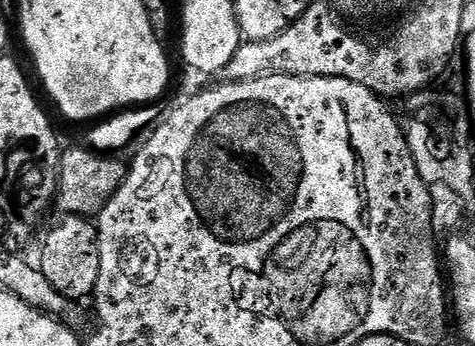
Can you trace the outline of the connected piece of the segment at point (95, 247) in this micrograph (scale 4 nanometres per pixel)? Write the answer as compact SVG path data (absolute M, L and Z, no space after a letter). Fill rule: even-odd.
M67 218L45 237L38 266L60 295L73 301L81 301L80 299L86 298L87 295L89 298L98 285L98 273L102 269L100 233L97 224L91 218Z

